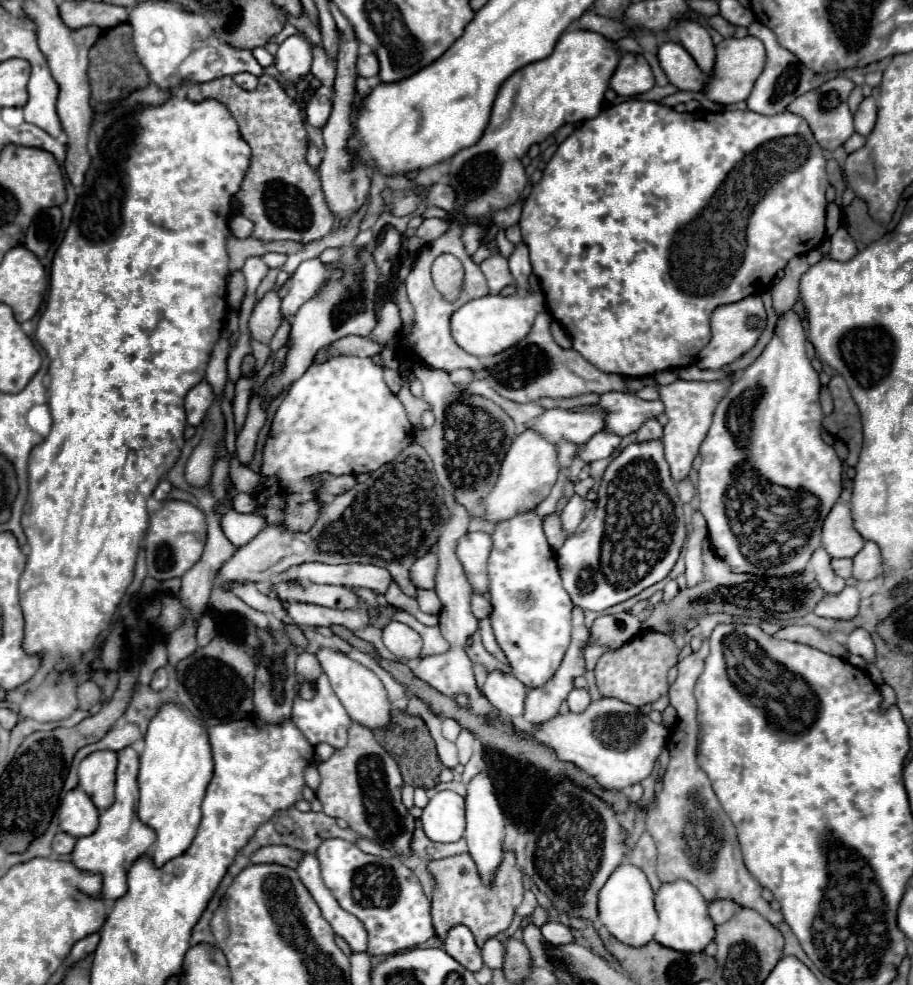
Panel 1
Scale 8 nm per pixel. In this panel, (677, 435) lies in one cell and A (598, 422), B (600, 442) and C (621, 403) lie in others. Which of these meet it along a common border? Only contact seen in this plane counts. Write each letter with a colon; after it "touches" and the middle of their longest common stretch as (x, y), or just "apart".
A: apart
B: apart
C: touches (662, 403)

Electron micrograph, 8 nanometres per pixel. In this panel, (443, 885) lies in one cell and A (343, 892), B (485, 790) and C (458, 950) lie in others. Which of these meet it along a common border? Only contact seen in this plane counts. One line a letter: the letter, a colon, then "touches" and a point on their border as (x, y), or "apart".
A: touches (431, 919)
B: touches (478, 868)
C: touches (468, 929)

